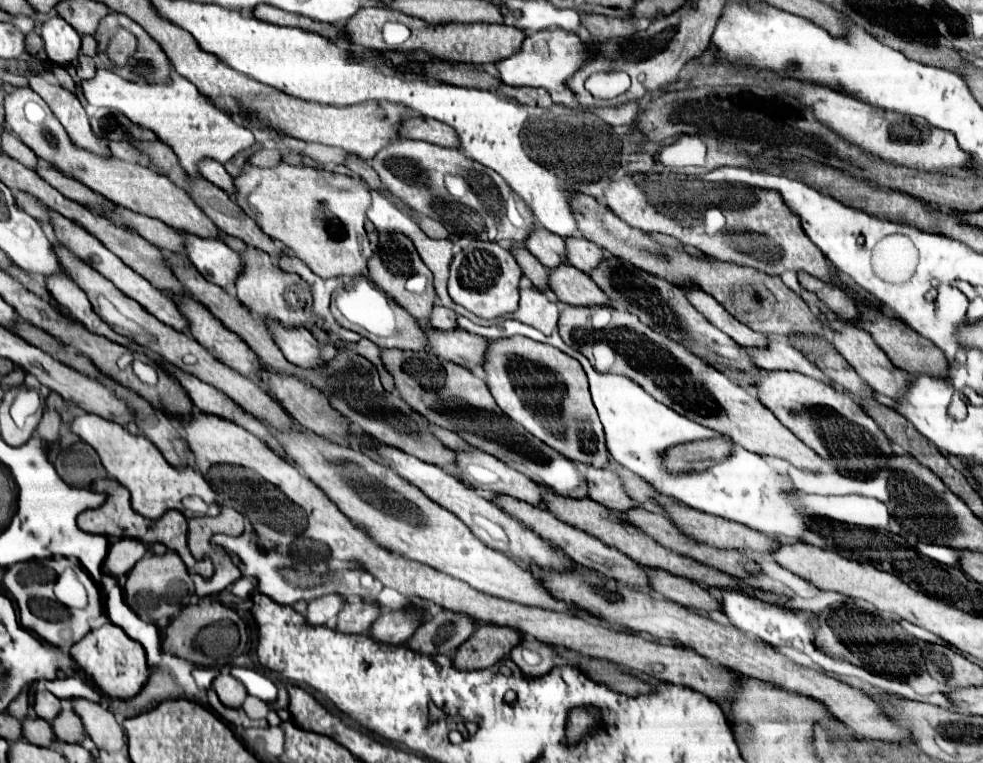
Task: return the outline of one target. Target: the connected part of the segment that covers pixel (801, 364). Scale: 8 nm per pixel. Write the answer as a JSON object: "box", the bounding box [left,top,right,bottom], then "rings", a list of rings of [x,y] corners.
{"box":[747,339,831,383],"rings":[[[771,339],[771,345],[767,349],[747,349],[749,355],[753,357],[753,361],[765,369],[765,371],[797,371],[803,375],[809,375],[813,379],[819,381],[827,381],[831,383],[831,379],[827,375],[823,375],[823,371],[811,363],[807,359],[807,355],[803,355],[799,349],[791,347],[785,339]]]}

